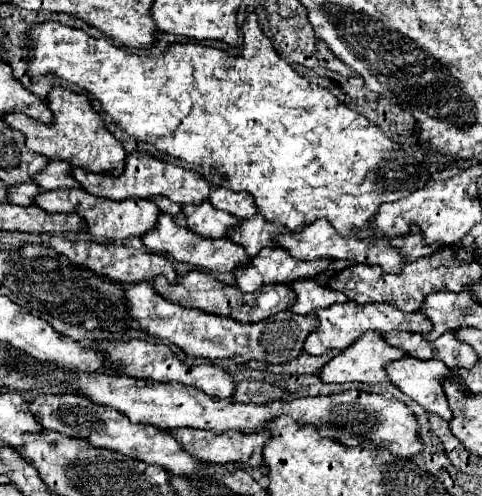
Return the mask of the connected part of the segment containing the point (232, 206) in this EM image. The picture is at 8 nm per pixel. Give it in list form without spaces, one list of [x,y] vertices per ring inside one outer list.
[[[215,188],[209,196],[209,202],[223,210],[223,212],[229,212],[237,218],[251,218],[255,216],[255,202],[251,200],[251,196],[247,196],[247,192],[231,192],[231,190],[225,190],[225,188]]]

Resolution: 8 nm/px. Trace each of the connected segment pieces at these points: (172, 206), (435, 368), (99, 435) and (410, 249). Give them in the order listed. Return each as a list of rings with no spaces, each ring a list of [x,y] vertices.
[[[151,196],[151,200],[159,206],[161,212],[171,214],[173,220],[175,220],[179,226],[185,226],[185,228],[187,228],[187,220],[185,220],[183,210],[181,210],[181,206],[179,206],[177,202],[173,202],[173,200],[169,200],[169,198],[163,198],[163,196]]]
[[[405,356],[401,360],[395,360],[391,364],[387,364],[387,374],[391,378],[391,382],[403,392],[407,394],[411,400],[415,400],[419,406],[423,406],[427,412],[439,414],[443,420],[451,420],[451,410],[447,404],[447,396],[443,392],[443,382],[449,380],[451,384],[457,384],[463,388],[463,380],[459,374],[455,374],[451,368],[445,368],[443,362],[439,360],[415,360],[411,356]]]
[[[41,394],[31,402],[31,414],[45,430],[55,430],[71,438],[89,440],[95,448],[107,448],[131,458],[139,458],[147,464],[163,466],[171,474],[195,474],[201,468],[201,462],[187,454],[179,442],[169,436],[167,430],[159,430],[147,424],[131,424],[125,414],[93,404],[81,394]]]
[[[411,228],[409,236],[403,238],[403,240],[393,240],[393,246],[399,248],[409,260],[417,260],[421,256],[429,256],[437,250],[437,244],[433,246],[425,246],[423,240],[421,240],[421,234],[417,232],[417,228]]]

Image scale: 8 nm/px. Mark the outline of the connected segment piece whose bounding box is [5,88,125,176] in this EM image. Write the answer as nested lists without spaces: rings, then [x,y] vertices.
[[[55,88],[47,96],[47,104],[55,116],[55,122],[51,126],[41,124],[29,116],[5,116],[5,122],[25,134],[27,148],[31,148],[37,154],[47,156],[49,160],[65,160],[71,166],[87,168],[91,172],[99,174],[123,174],[125,168],[125,150],[121,142],[107,132],[105,122],[99,118],[99,114],[93,110],[87,96],[71,92],[67,88]]]

